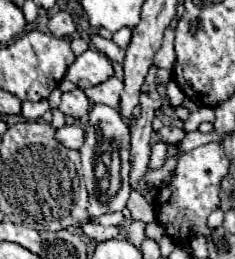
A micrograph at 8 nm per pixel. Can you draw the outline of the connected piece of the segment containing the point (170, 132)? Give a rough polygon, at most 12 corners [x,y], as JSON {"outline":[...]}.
{"outline":[[164,126],[158,138],[168,144],[178,144],[184,130],[176,126]]}

